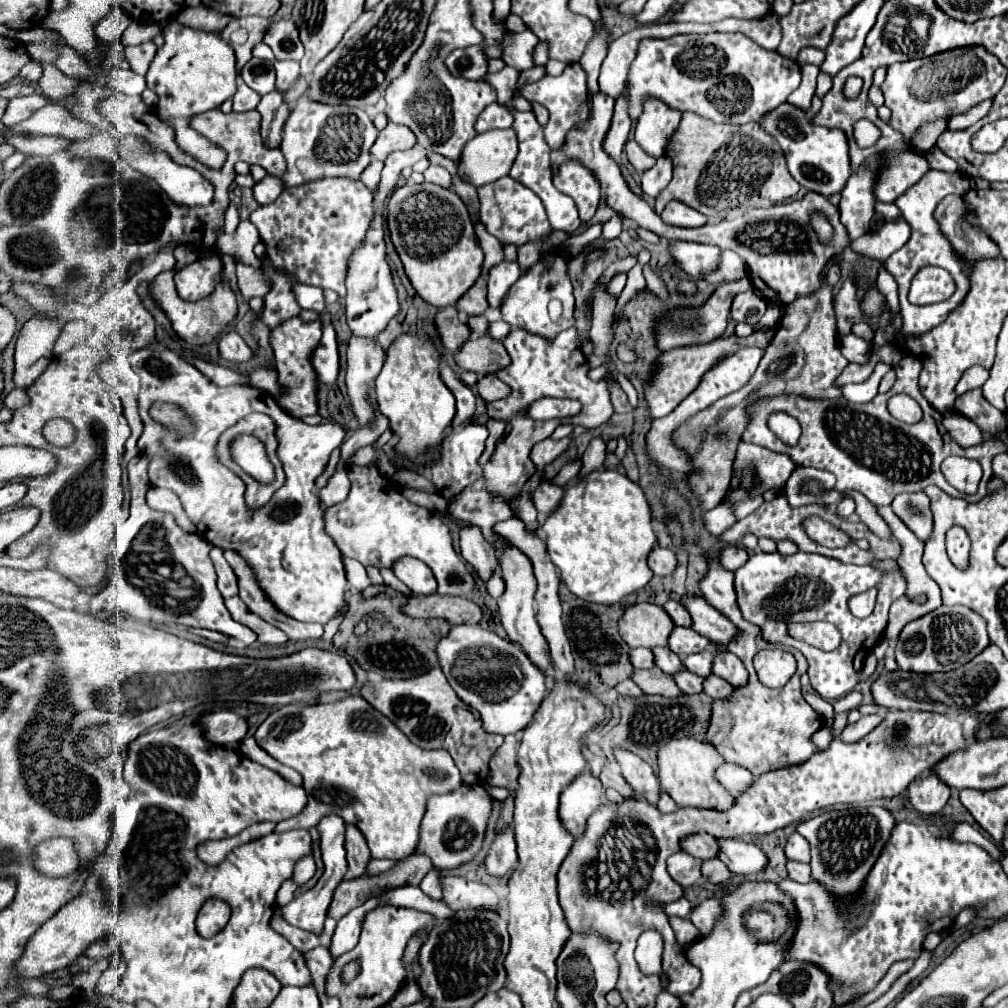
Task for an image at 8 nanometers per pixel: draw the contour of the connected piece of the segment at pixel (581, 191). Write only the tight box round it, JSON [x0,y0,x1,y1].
[553,162,601,224]

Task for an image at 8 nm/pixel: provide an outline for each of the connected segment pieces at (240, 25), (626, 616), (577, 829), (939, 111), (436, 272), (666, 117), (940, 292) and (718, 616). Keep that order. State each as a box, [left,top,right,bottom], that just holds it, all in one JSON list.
[[219,16,269,70],[619,604,673,648],[559,774,603,838],[881,46,1007,140],[387,184,483,306],[635,98,679,158],[909,266,955,304],[681,594,737,644]]

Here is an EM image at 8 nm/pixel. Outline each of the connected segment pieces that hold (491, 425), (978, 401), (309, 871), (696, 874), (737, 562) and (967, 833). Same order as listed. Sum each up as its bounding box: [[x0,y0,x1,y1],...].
[[481,418,507,464],[955,388,1007,434],[293,856,315,886],[667,852,701,886],[719,546,749,572],[953,826,1003,862]]

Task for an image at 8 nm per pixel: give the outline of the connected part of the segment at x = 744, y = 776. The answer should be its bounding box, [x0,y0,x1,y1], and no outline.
[715,764,753,794]

